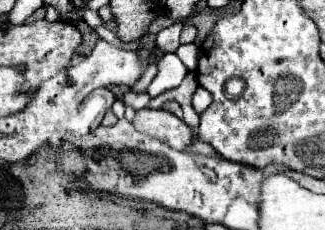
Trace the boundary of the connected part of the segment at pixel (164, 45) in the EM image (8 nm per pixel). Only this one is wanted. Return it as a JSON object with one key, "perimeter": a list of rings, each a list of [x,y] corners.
{"perimeter":[[[173,24],[165,30],[161,30],[157,34],[157,48],[167,54],[167,52],[175,52],[179,48],[179,32],[181,32],[181,24]]]}

